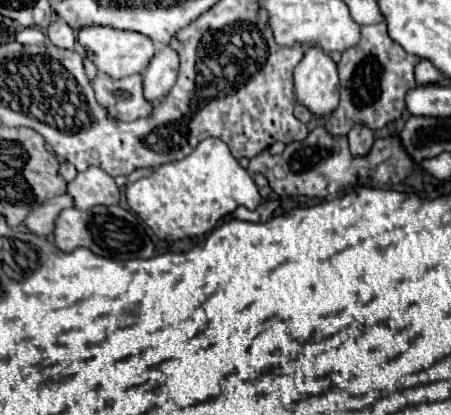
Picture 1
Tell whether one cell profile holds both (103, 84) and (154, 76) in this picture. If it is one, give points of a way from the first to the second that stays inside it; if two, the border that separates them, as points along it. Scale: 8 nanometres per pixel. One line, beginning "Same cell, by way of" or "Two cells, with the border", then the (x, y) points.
Two cells, with the border (143, 73), (143, 89), (145, 97), (149, 101), (157, 103)

